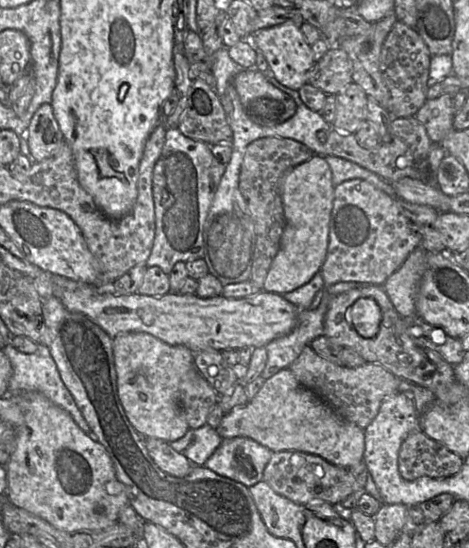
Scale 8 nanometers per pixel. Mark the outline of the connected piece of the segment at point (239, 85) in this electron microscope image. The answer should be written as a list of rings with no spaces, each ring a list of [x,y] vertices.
[[[255,68],[245,69],[233,80],[245,113],[260,126],[276,126],[296,112],[296,103],[287,93],[273,86]]]

